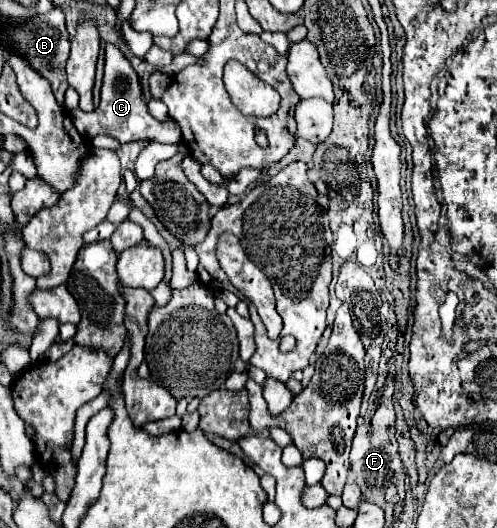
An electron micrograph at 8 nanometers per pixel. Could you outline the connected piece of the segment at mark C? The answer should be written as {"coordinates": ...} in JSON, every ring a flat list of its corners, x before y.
{"coordinates":[[113,44,105,48,105,70,103,70,99,106,89,114,85,114,81,110,73,110,71,120,77,126,77,130,89,138,97,136,97,134,107,134,107,136,117,138,119,142,133,142,133,140,149,138,149,140,157,140,161,144,175,144,181,140,181,130,175,120,169,118,167,124,161,124,149,114,137,72,133,70,131,62,123,56,123,52,119,48,115,48]]}

